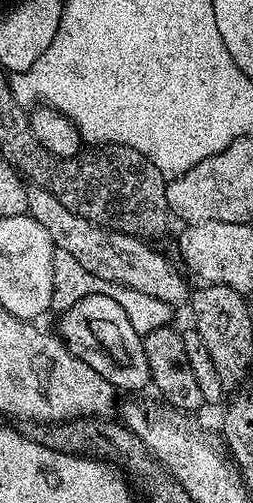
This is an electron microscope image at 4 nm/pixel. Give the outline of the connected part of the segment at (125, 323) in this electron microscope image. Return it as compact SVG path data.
M92 293L79 299L79 303L70 309L64 310L60 317L59 336L71 355L75 355L75 359L83 359L87 367L99 371L103 379L113 384L114 390L141 389L150 384L147 351L142 334L131 327L131 319L127 319L127 311L119 307L116 296Z

